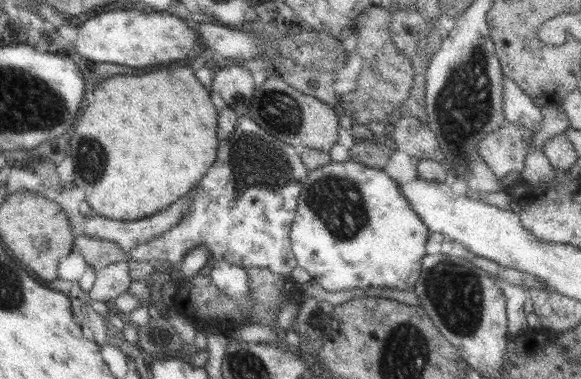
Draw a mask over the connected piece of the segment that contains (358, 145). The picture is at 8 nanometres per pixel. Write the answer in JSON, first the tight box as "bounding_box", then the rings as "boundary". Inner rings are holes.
{"bounding_box":[349,134,396,169],"boundary":[[[370,134],[366,140],[355,140],[349,148],[355,160],[371,168],[382,169],[389,161],[390,155],[396,150],[396,145],[391,135],[376,136]]]}

